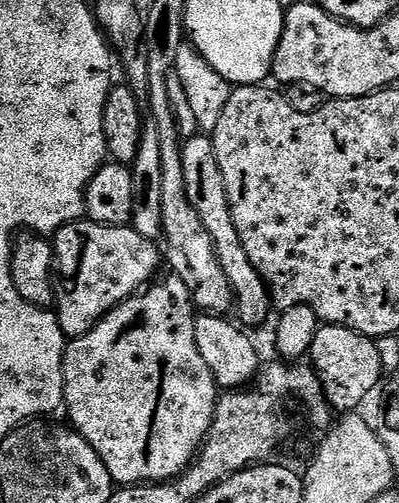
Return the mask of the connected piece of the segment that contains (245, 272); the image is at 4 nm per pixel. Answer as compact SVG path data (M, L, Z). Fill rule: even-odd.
M207 135L188 137L182 142L182 150L181 164L184 168L185 195L188 196L189 203L192 204L193 210L201 219L205 231L209 233L209 238L212 239L217 263L220 264L221 271L225 273L225 279L228 280L234 297L234 316L237 318L238 324L243 327L263 325L267 321L267 316L273 313L271 292L268 291L259 272L253 267L253 263L241 243L241 235L237 235L237 231L233 227L233 215L225 191L225 179L221 175L221 167L217 163L214 140Z

